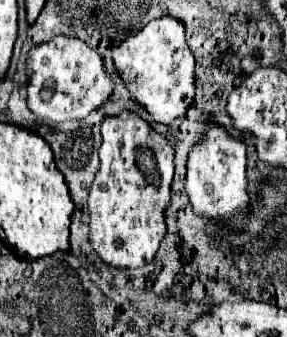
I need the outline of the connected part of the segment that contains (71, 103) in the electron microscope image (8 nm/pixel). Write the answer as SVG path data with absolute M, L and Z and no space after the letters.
M54 36L52 40L34 46L28 54L28 108L38 118L46 118L52 122L78 120L82 116L88 116L94 108L102 106L110 98L112 90L114 90L114 82L104 68L102 56L80 38Z

